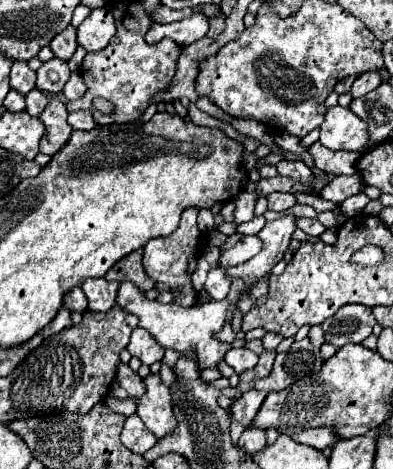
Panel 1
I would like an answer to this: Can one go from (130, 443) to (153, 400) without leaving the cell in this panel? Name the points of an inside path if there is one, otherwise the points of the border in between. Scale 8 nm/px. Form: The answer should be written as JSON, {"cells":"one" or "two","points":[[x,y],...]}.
{"cells":"two","points":[[137,414],[140,416],[140,419],[142,419],[142,421],[144,422],[144,425],[159,440]]}

